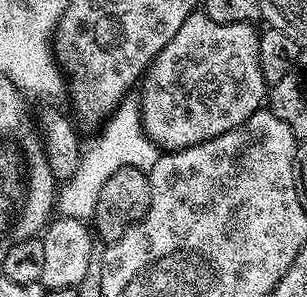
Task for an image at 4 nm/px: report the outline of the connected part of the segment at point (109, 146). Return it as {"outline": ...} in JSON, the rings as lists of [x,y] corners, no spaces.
{"outline":[[[125,99],[116,106],[114,112],[103,122],[104,130],[100,138],[92,146],[83,150],[78,171],[73,175],[71,182],[76,193],[76,208],[80,218],[91,219],[96,210],[96,200],[110,175],[122,167],[134,167],[145,171],[154,167],[154,163],[161,156],[161,150],[144,134],[140,122],[140,107],[135,100]]]}

